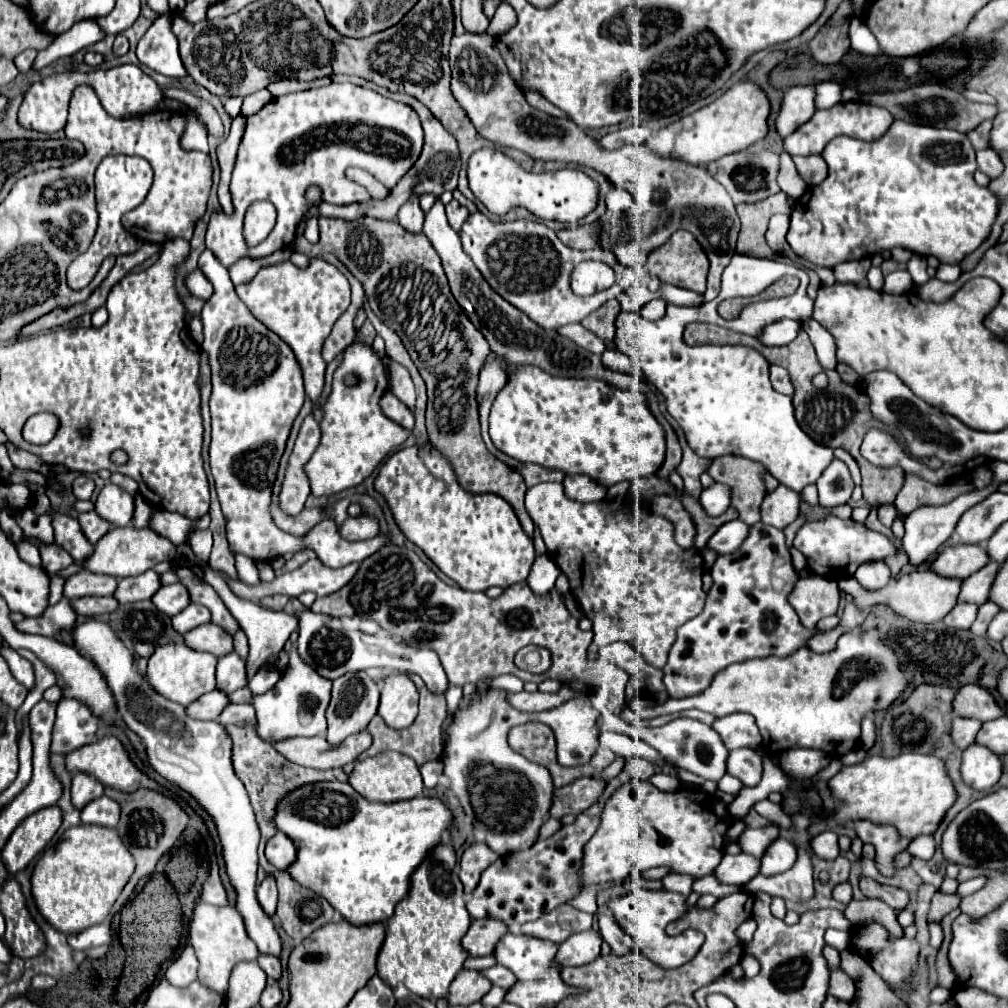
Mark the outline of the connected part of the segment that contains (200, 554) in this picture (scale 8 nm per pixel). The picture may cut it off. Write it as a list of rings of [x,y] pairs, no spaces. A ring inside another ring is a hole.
[[[204,530],[204,532],[194,532],[190,536],[190,546],[196,554],[196,558],[200,562],[208,562],[208,556],[210,556],[210,548],[212,548],[212,532],[210,530]]]

